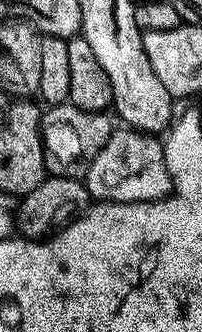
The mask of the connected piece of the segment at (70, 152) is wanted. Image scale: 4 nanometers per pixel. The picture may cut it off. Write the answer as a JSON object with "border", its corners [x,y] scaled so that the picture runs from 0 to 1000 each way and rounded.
{"border":[[[347,304],[277,319],[233,319],[203,343],[203,389],[213,395],[213,467],[233,497],[238,527],[282,536],[406,539],[460,494],[480,458],[520,446],[550,419],[545,340],[500,331],[406,331],[356,319]]]}

